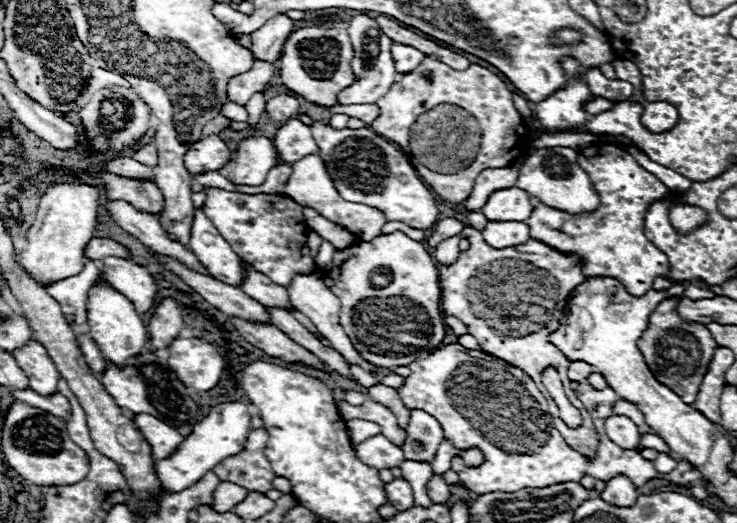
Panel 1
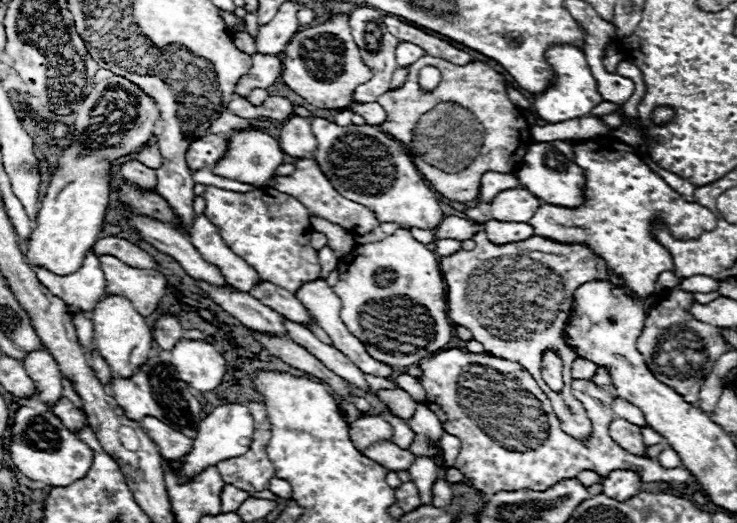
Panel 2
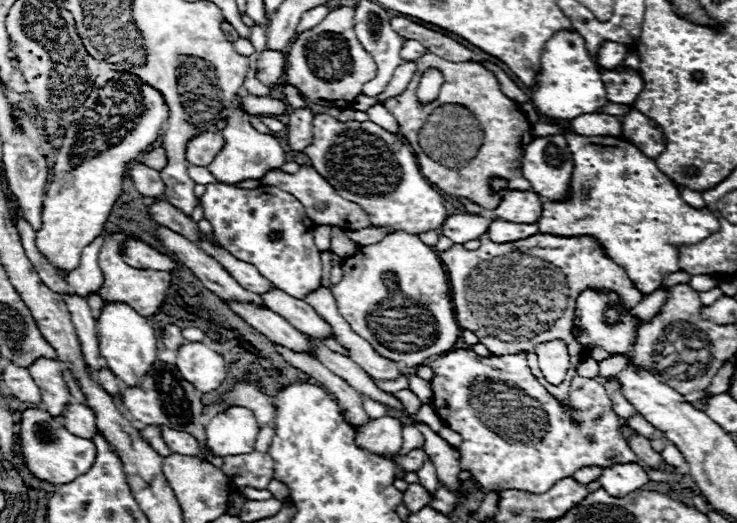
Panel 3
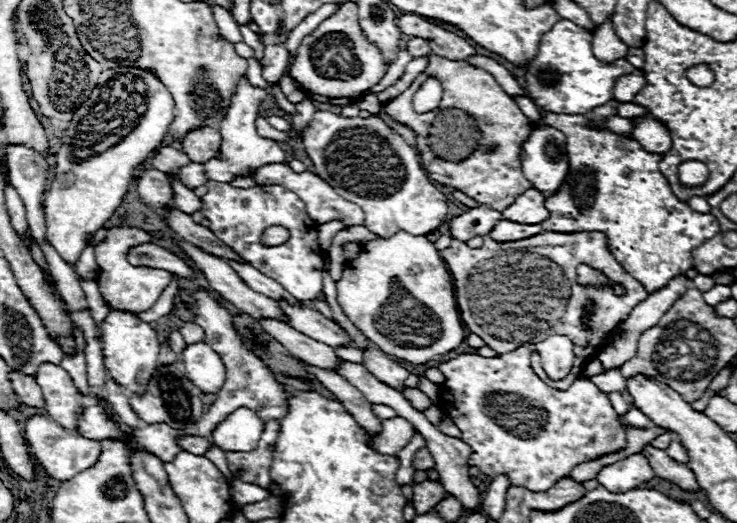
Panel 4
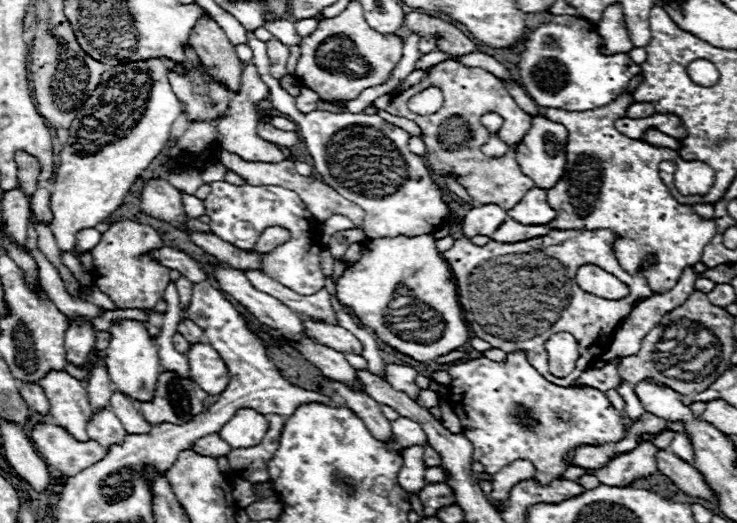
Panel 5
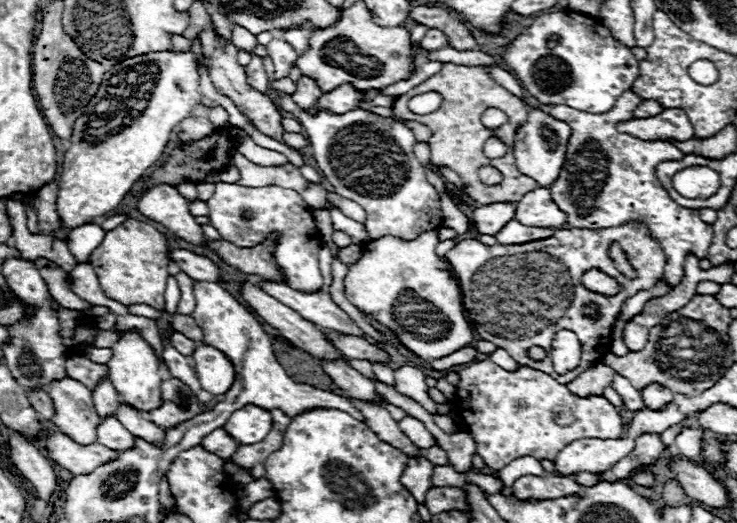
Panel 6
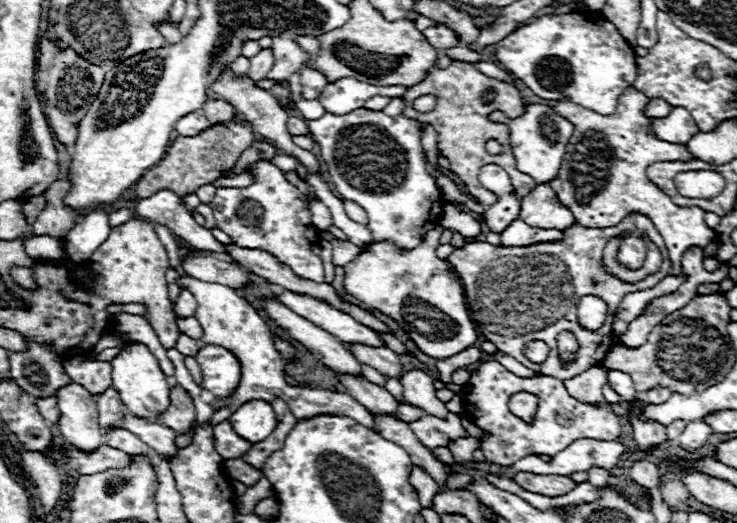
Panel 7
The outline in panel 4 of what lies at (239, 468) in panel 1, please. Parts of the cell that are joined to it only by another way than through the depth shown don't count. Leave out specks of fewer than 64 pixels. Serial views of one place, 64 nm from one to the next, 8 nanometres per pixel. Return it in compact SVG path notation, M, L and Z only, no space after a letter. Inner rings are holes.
M276 418L266 422L266 430L260 436L260 442L250 452L226 452L228 468L234 478L242 482L256 484L260 488L268 488L270 480L270 464L272 464L272 450L278 438L280 422Z

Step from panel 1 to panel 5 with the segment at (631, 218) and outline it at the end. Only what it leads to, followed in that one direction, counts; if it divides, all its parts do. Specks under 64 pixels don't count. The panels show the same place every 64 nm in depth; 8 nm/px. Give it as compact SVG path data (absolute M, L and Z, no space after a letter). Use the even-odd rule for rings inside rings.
M630 94L618 96L614 104L608 104L598 110L590 112L566 112L564 108L538 108L542 116L564 124L568 130L568 144L566 144L566 170L562 180L554 188L548 190L548 202L558 212L558 218L550 224L558 230L600 230L608 228L618 234L618 240L614 242L614 256L618 264L622 264L624 272L630 272L632 276L640 272L640 264L646 256L656 256L654 266L644 266L644 276L652 288L652 292L666 292L674 288L678 278L682 276L684 268L688 264L696 264L702 258L704 246L714 238L716 224L714 220L702 220L692 206L678 204L672 194L668 192L666 184L658 176L658 164L662 160L680 160L678 152L672 148L656 148L642 140L632 140L628 136L622 136L616 132L614 122L618 118L626 116L626 108L634 104L634 98Z

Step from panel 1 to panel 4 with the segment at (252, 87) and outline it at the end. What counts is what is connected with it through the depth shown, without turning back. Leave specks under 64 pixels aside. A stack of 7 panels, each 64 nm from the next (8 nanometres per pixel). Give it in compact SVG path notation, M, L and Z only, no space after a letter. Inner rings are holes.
M268 44L262 60L262 76L266 82L278 82L288 72L288 50L280 44Z

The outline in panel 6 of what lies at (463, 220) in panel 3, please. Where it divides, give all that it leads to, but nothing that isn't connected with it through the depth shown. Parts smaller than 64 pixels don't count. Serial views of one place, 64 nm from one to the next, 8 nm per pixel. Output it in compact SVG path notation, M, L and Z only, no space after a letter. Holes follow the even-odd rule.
M498 202L488 204L474 210L474 216L470 218L474 224L474 230L480 234L498 234L516 214L516 204L512 202Z

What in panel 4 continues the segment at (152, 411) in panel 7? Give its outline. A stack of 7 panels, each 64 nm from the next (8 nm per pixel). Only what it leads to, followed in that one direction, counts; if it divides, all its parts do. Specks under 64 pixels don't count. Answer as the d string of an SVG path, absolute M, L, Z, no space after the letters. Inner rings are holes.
M112 310L106 316L106 320L100 324L100 334L102 334L104 364L108 368L110 378L116 384L122 384L122 386L130 388L132 394L144 394L154 370L158 368L160 342L158 342L156 330L152 330L150 324L138 320L130 312Z

